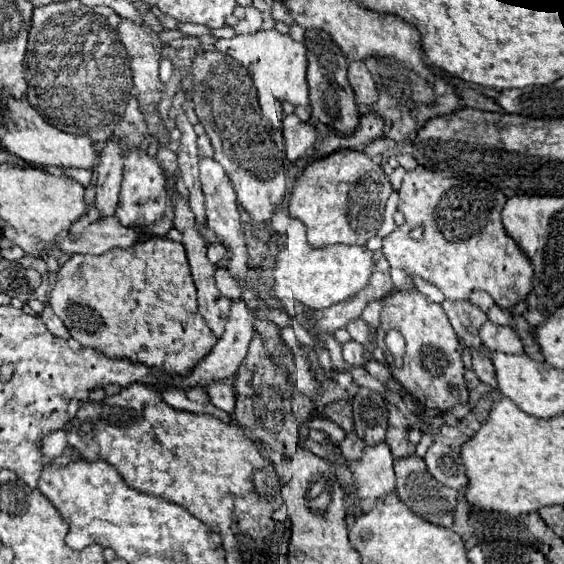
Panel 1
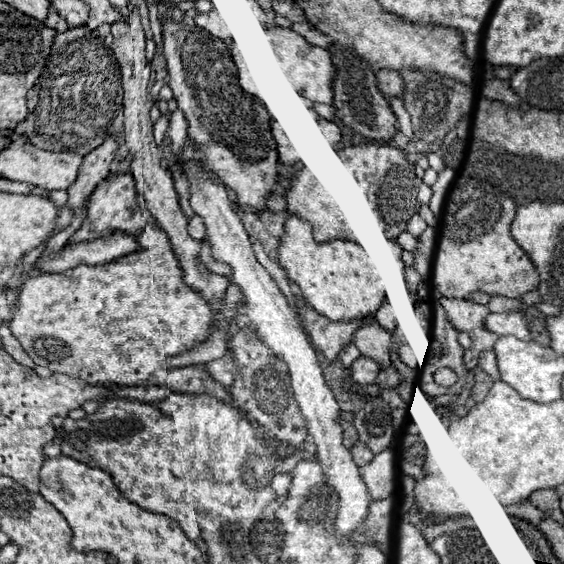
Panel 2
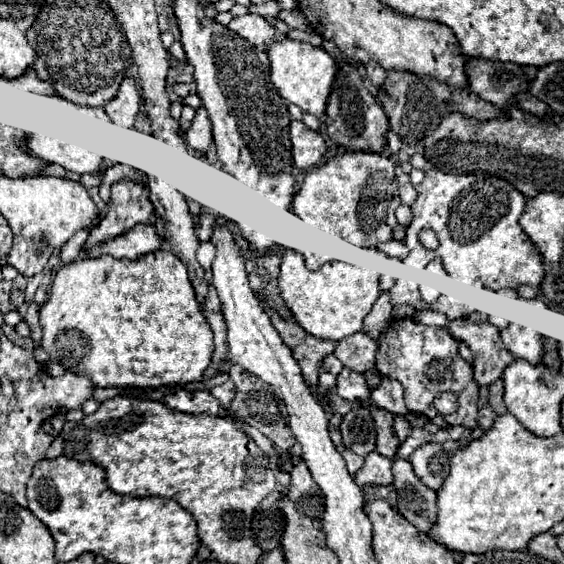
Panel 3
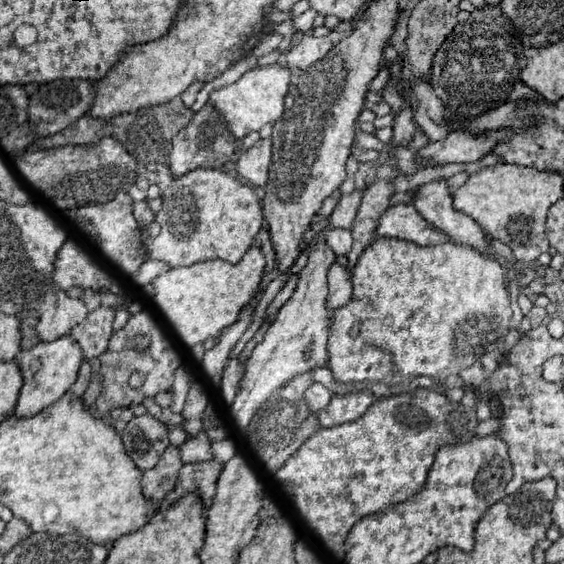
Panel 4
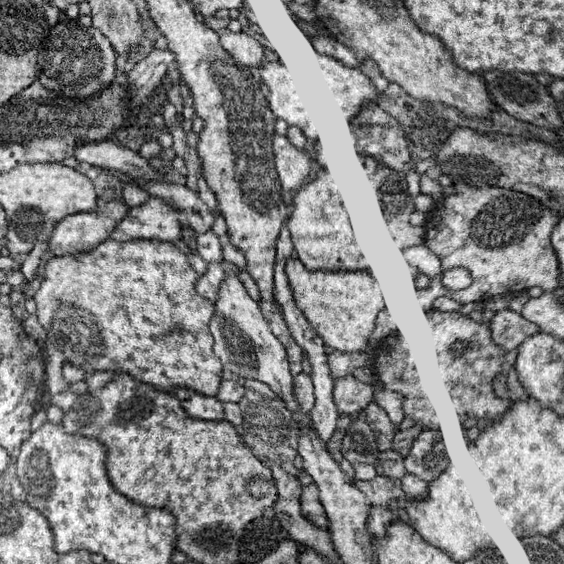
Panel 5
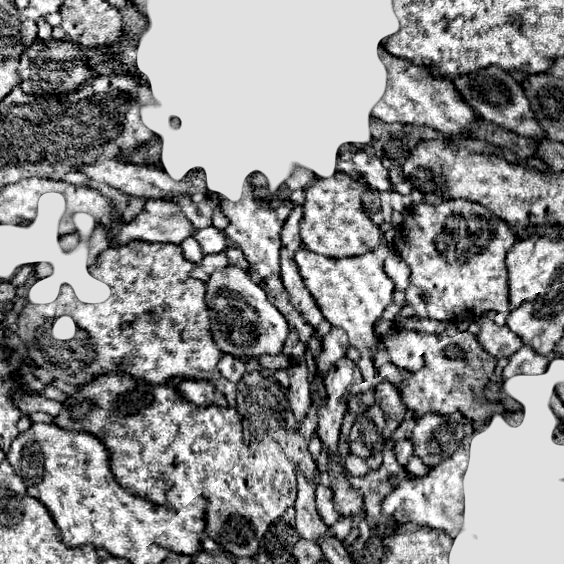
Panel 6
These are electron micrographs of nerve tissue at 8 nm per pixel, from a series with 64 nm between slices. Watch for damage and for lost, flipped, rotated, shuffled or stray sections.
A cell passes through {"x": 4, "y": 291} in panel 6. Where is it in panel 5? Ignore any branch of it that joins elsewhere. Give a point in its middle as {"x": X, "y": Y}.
{"x": 14, "y": 279}

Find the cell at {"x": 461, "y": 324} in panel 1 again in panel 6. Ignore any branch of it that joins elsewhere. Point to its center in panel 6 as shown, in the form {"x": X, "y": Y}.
{"x": 498, "y": 340}

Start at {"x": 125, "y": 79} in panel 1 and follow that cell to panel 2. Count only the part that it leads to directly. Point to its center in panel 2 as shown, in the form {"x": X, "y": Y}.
{"x": 78, "y": 100}

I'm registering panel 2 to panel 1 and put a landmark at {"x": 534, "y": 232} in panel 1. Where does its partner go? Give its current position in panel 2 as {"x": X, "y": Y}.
{"x": 543, "y": 240}

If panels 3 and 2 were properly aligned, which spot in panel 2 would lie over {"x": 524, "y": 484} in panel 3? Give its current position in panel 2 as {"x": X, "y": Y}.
{"x": 524, "y": 448}

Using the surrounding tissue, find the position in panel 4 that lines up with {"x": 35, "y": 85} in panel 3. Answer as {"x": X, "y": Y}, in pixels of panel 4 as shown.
{"x": 525, "y": 108}

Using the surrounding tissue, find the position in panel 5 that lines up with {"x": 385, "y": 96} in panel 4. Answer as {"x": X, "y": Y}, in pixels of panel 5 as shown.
{"x": 165, "y": 93}

